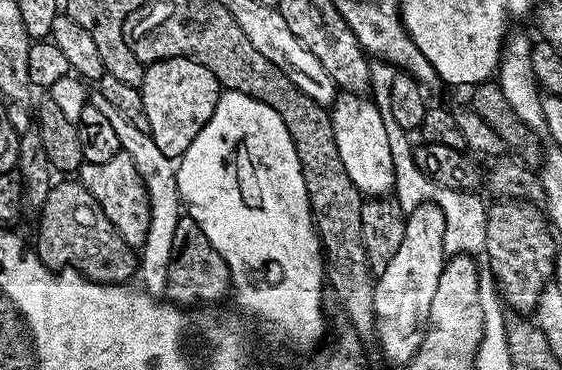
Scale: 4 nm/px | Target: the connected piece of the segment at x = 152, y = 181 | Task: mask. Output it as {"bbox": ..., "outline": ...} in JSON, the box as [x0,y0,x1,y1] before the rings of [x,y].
{"bbox":[89,92,182,297],"outline":[[[99,92],[89,95],[89,105],[92,105],[98,112],[104,113],[106,120],[113,125],[117,133],[120,149],[123,153],[130,155],[135,160],[135,167],[147,188],[148,203],[150,204],[150,225],[147,238],[140,247],[138,256],[138,278],[141,278],[141,287],[145,293],[152,297],[163,297],[167,293],[169,262],[173,254],[174,233],[177,222],[182,216],[180,210],[181,191],[177,188],[177,176],[175,163],[164,152],[159,151],[158,144],[155,144],[148,131],[135,128],[126,116],[110,103],[106,96]]]}

